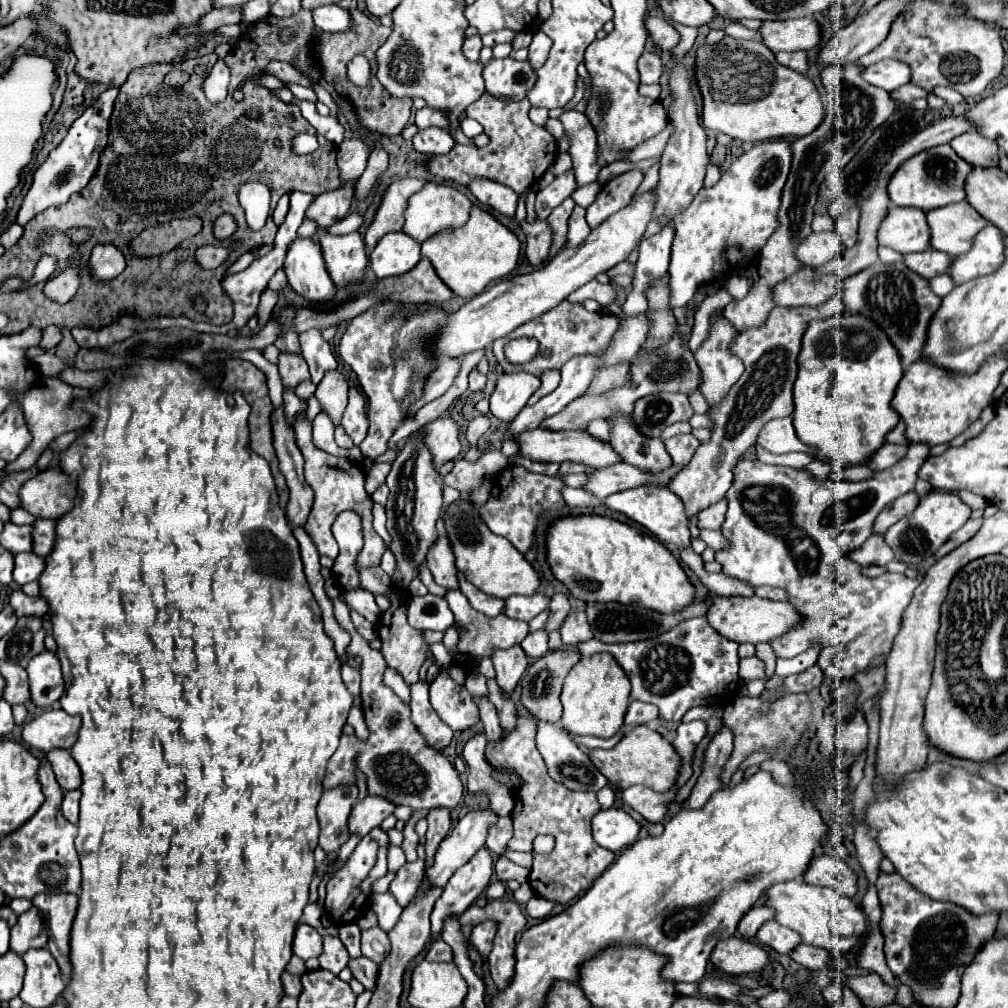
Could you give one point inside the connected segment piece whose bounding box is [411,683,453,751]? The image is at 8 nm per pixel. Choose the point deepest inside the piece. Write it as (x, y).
(437, 735)

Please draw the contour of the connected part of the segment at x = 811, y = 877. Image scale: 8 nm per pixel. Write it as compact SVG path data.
M823 853L823 855L817 855L817 859L811 861L807 873L803 875L803 881L811 883L811 885L825 885L825 887L833 887L837 889L839 893L843 893L845 897L853 897L857 893L857 877L853 873L853 869Z

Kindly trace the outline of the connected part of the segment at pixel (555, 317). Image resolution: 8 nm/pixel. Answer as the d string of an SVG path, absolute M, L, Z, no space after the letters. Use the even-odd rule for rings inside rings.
M561 301L561 305L557 305L557 309L549 309L549 313L543 313L541 317L535 317L533 321L527 321L525 325L519 325L513 333L509 333L506 337L501 337L493 343L493 353L499 361L499 365L503 367L503 371L507 373L515 373L515 371L527 371L533 375L541 375L545 369L561 369L561 365L565 361L569 361L573 355L581 355L581 353L601 353L613 333L617 331L617 319L611 317L605 311L597 311L597 313L589 313L583 303L571 303L571 301ZM521 337L531 337L535 341L539 341L539 353L537 357L533 357L533 361L529 361L529 365L509 365L509 361L505 361L505 349L503 345L513 341L513 339L521 339Z

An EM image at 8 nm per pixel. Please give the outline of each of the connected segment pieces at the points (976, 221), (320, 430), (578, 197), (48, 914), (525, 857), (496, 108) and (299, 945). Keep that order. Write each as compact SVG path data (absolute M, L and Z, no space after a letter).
M967 203L945 205L945 209L933 209L927 213L931 229L931 247L951 257L967 253L973 237L987 225L987 221Z
M317 415L313 421L313 443L317 443L317 447L325 453L337 455L337 457L351 457L353 461L361 461L361 455L357 449L345 451L341 447L337 447L335 439L333 439L333 423L329 423L329 419L325 415Z
M595 181L589 185L585 185L585 187L581 187L581 189L577 189L571 197L577 205L586 209L595 201L599 191L600 186Z
M39 893L33 897L33 905L41 909L47 931L49 931L49 951L55 957L59 969L63 971L65 979L69 979L71 973L71 963L69 963L69 931L71 923L77 911L77 895L73 893L55 893L55 895L45 895Z
M507 851L505 853L507 859L511 859L513 863L525 867L525 869L531 869L531 855L529 853L515 853L515 851Z
M483 93L469 109L465 109L465 115L479 121L484 132L489 137L489 145L485 147L473 147L473 145L459 145L451 149L447 155L425 155L425 163L431 175L439 177L441 181L449 181L455 185L467 187L475 179L491 179L501 185L511 187L517 195L525 195L525 205L529 211L533 211L535 193L531 191L531 185L541 179L541 175L549 169L549 165L555 161L555 139L549 135L545 127L539 127L529 121L527 117L529 101L501 101L499 97L493 97L491 93Z
M297 925L295 939L293 939L293 953L303 961L311 957L319 957L323 951L323 937L311 925Z

